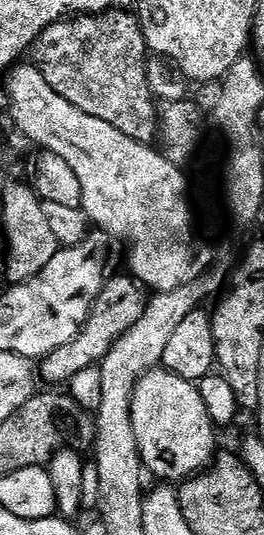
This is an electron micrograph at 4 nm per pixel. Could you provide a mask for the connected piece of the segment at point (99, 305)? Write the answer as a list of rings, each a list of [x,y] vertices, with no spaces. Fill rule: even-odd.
[[[123,274],[118,280],[118,292],[103,290],[94,301],[90,317],[84,327],[64,346],[52,350],[47,356],[41,357],[36,372],[41,383],[46,386],[66,386],[80,370],[87,370],[94,365],[101,365],[102,360],[110,353],[114,341],[138,321],[138,315],[146,309],[148,296],[137,280]]]

